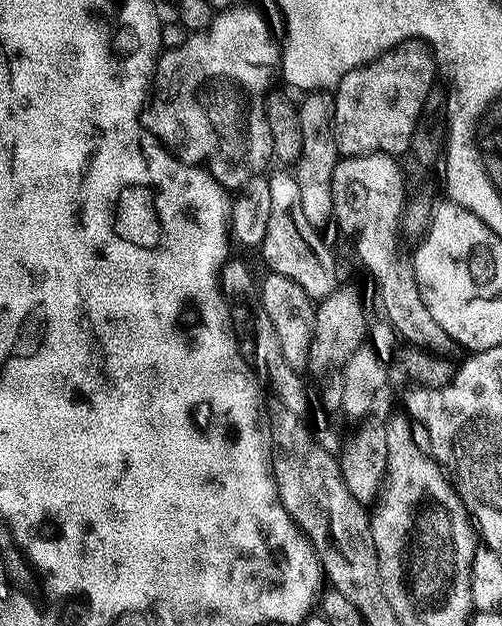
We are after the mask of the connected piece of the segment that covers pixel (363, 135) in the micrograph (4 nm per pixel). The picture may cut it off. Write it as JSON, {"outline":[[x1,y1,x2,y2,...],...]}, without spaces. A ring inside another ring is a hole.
{"outline":[[418,39,401,41,388,53,381,53,375,61,370,61,358,69,348,71,344,79,333,90,334,94,334,141,342,157,359,157,369,153,399,155,410,148,414,128,422,118,422,108,432,96,436,58,429,48,422,46]]}

